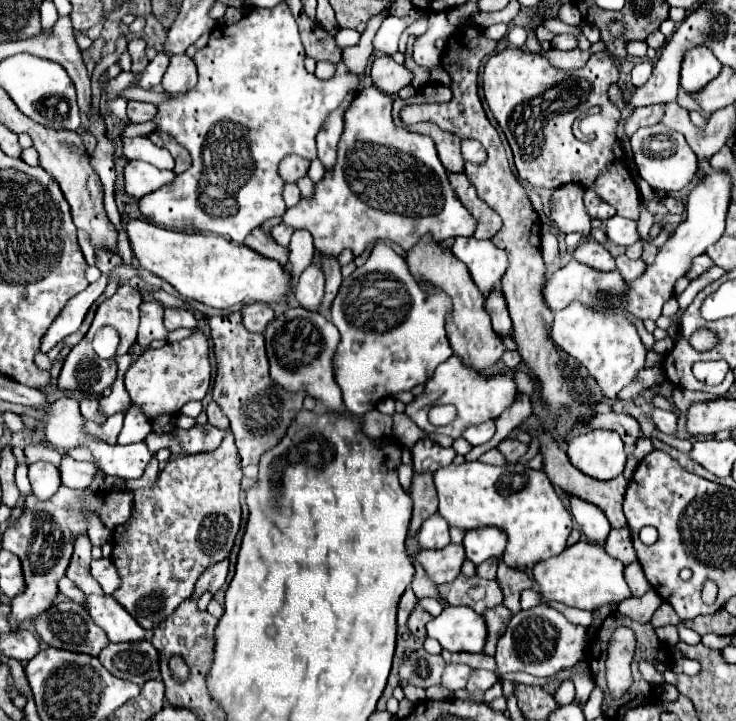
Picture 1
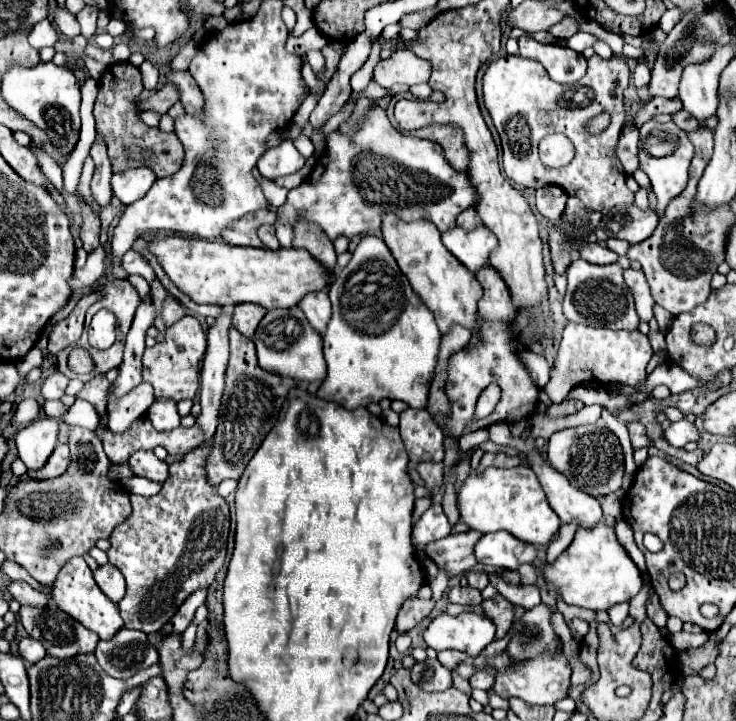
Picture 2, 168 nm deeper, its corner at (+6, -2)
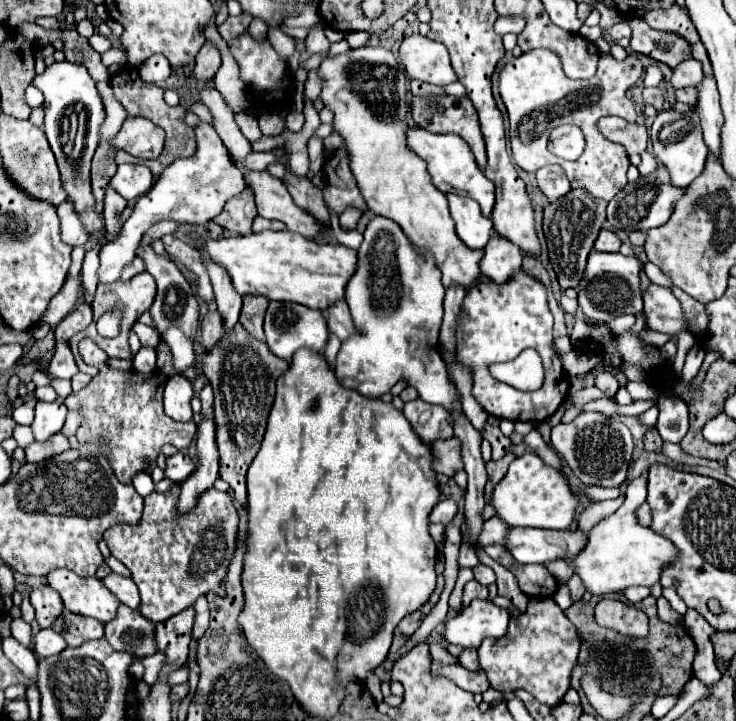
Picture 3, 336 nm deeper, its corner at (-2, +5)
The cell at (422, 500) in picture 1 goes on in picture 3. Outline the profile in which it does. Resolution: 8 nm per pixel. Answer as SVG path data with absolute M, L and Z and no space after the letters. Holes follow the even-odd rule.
M454 437L448 439L448 441L432 443L432 455L434 455L432 469L438 475L454 477L454 473L464 467L462 461L460 461L460 445L456 445Z

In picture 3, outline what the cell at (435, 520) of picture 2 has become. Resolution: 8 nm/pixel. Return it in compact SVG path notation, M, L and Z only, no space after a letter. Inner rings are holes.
M452 499L438 501L438 503L436 503L436 507L434 507L434 509L432 509L432 513L430 513L430 521L432 521L432 523L448 525L448 523L454 519L456 511L458 511L458 505L456 505Z

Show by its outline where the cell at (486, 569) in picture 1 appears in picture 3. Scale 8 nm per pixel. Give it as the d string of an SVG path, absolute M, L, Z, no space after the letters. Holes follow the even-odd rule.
M476 565L472 571L474 571L474 579L478 583L482 583L482 585L492 585L496 581L494 571L490 567L486 567L486 565Z

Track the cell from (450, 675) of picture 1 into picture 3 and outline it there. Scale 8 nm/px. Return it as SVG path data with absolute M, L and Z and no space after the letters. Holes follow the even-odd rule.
M532 599L528 603L526 613L510 619L508 633L502 639L484 639L482 641L482 645L478 647L478 661L480 661L480 667L492 679L494 689L498 689L502 693L512 693L516 689L526 689L540 703L556 705L556 703L562 701L564 693L570 689L570 677L572 677L572 669L578 661L578 653L580 653L580 635L578 635L576 627L568 621L564 611L552 599Z

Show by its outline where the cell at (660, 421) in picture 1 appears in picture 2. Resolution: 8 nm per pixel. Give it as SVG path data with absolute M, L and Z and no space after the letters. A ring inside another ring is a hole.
M678 420L678 422L672 422L670 428L664 430L664 436L666 440L672 444L672 446L678 446L682 448L684 444L688 442L700 442L700 432L694 424L690 424L688 420Z

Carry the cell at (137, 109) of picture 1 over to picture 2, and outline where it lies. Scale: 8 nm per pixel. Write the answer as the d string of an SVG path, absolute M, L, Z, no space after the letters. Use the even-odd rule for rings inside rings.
M166 84L162 90L156 90L154 96L142 100L142 102L140 102L140 110L142 110L142 112L154 110L154 112L158 112L158 114L166 114L166 112L172 108L172 104L176 104L178 100L180 100L180 96L178 96L178 92L176 92L176 86Z

